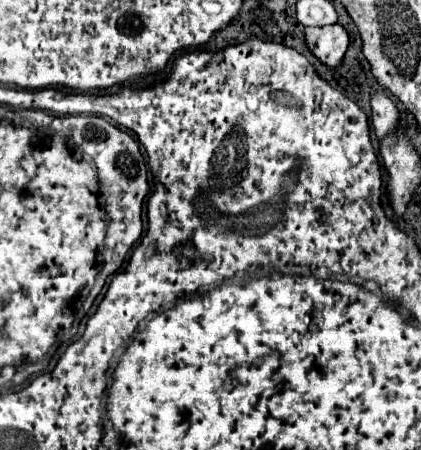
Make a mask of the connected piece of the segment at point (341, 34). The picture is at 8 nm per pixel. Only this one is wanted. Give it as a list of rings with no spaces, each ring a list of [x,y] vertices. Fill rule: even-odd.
[[[339,24],[329,28],[305,28],[305,44],[319,62],[333,70],[343,60],[343,54],[349,46],[349,36]]]

